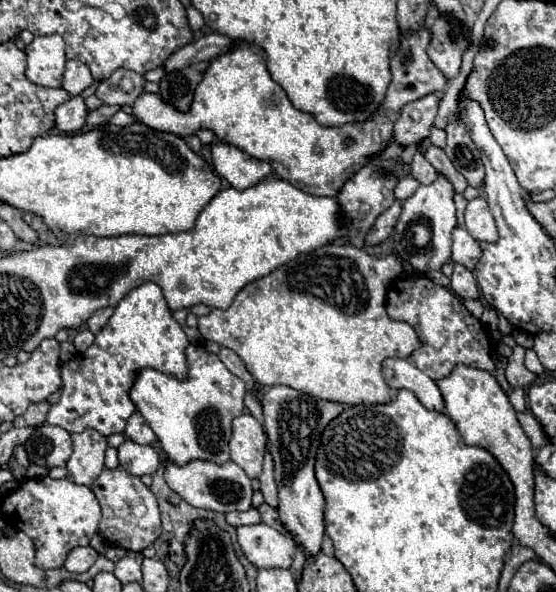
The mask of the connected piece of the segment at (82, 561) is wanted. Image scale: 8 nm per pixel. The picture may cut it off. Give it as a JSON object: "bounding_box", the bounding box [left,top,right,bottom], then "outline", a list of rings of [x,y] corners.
{"bounding_box":[65,547,97,573],"outline":[[[77,547],[69,553],[65,561],[65,569],[69,573],[85,573],[97,559],[97,551],[91,547]]]}

